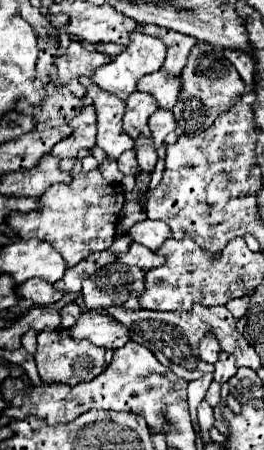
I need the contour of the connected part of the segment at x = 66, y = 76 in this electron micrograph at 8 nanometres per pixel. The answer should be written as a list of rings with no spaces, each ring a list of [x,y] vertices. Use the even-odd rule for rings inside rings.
[[[72,41],[66,49],[64,55],[56,57],[54,65],[58,67],[58,81],[66,85],[76,97],[84,95],[84,87],[80,85],[78,77],[92,75],[92,69],[104,65],[110,61],[110,55],[98,53],[98,51],[88,51],[84,45],[78,41]]]

